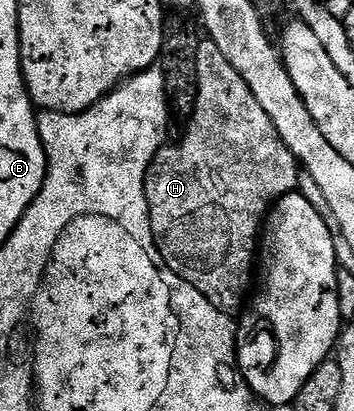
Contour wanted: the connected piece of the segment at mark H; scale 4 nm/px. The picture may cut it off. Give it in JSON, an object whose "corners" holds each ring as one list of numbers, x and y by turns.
{"corners":[[209,39,199,40,198,54,196,55,196,75,198,76,198,98,194,104,194,115,189,118,187,124,190,126,187,127,186,134,182,137,182,145,174,146,173,143,163,145,162,150,158,152,156,159,151,163,146,176,148,215,152,223,154,242,166,266,176,275,180,275,180,279,187,285,191,285,193,289,205,295,223,313,233,314,234,309,239,308,238,310,241,310,243,308,242,300,245,299,246,292,248,292,247,297,251,292,250,276,253,275,254,269,256,273,256,258,260,253,260,234,264,229,266,215,274,208,274,204,281,197,298,189,300,166,292,155,292,151,288,151,288,147,284,147,272,119,268,119,268,111,264,111,264,107,260,107,260,103,256,101,256,95,252,95,248,83,244,83,244,79,240,79,240,71,236,71,236,67,232,67,232,63,228,63,227,57,220,51,220,47,216,47,214,41]]}

